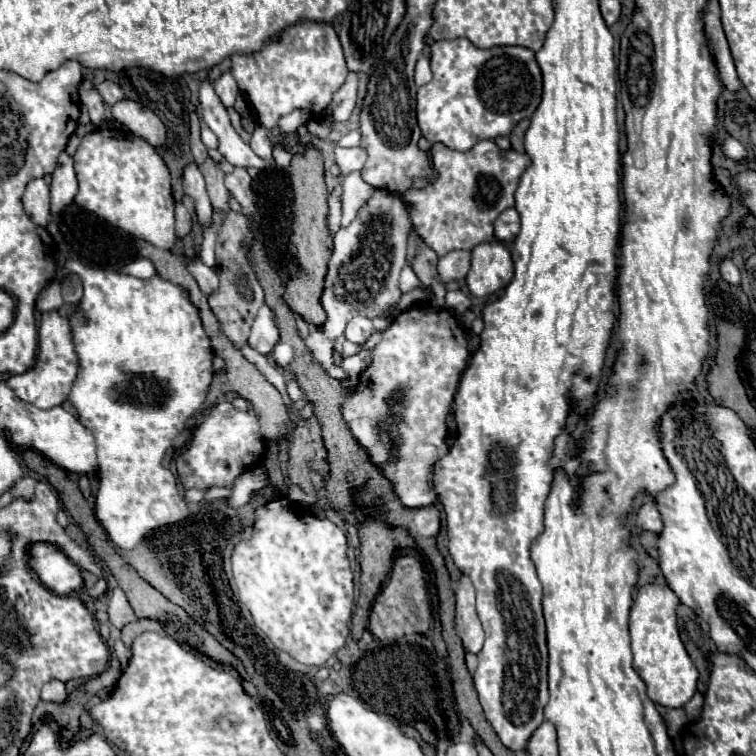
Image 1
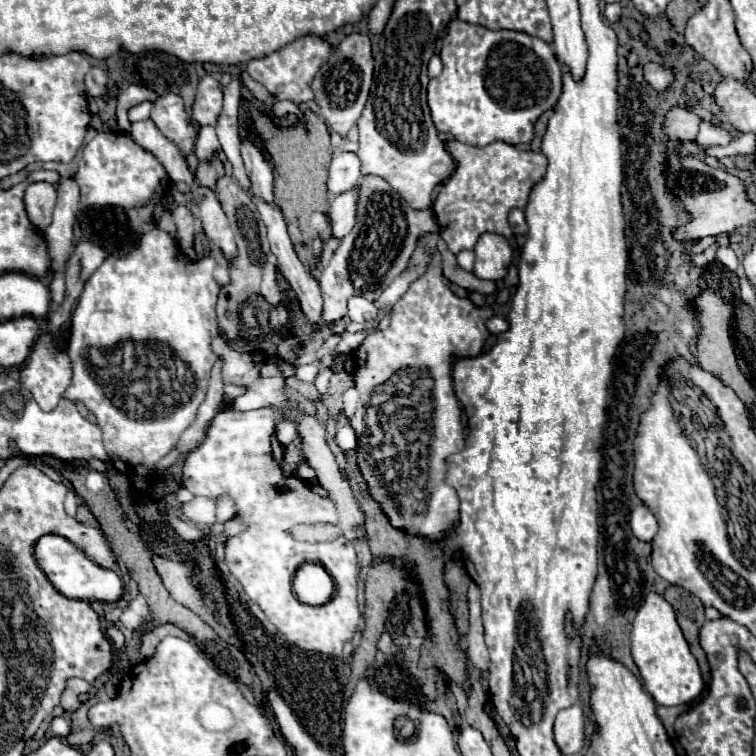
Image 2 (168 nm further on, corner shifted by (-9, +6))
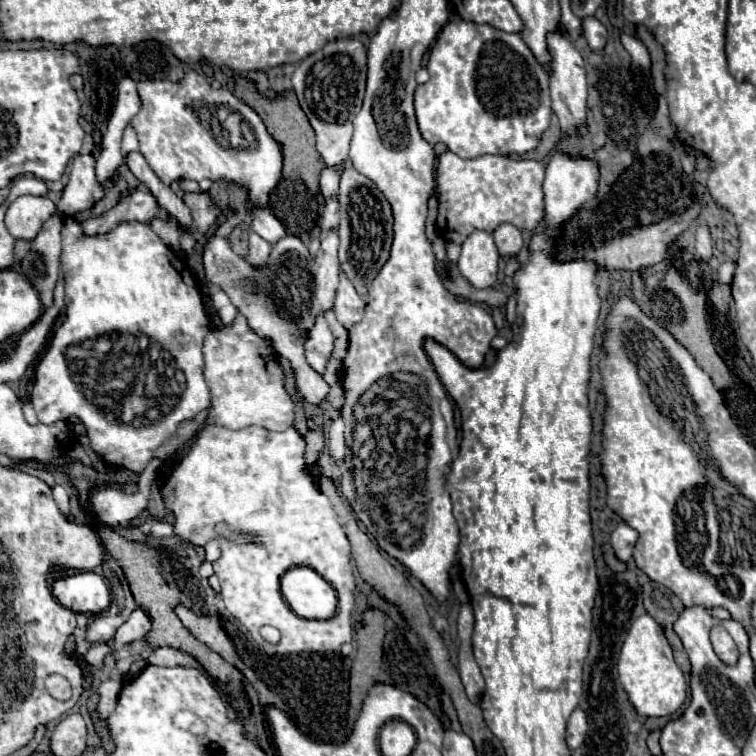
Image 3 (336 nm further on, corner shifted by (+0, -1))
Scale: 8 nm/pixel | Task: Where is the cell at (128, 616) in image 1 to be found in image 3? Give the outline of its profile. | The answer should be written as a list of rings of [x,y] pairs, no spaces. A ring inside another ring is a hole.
[[[137,608],[137,610],[133,610],[133,614],[129,616],[129,620],[117,628],[115,642],[117,642],[119,646],[127,646],[127,644],[131,644],[131,642],[135,642],[135,640],[145,638],[149,630],[151,630],[151,620],[149,620],[149,616],[147,616],[141,608]]]

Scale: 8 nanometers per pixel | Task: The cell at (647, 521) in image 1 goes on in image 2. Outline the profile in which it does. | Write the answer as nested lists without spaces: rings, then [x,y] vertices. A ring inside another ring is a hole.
[[[642,503],[632,511],[630,527],[632,527],[632,533],[634,533],[640,541],[652,541],[654,535],[656,535],[656,531],[658,531],[656,517],[654,517],[652,511],[650,511],[646,505],[642,505]]]

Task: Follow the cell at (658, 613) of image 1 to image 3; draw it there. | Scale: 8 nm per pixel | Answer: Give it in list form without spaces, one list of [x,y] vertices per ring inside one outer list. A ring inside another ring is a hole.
[[[649,614],[639,616],[631,624],[629,634],[621,648],[617,672],[619,672],[619,682],[621,682],[623,690],[627,692],[627,698],[639,716],[647,716],[647,718],[671,716],[673,712],[677,712],[683,706],[683,702],[687,698],[685,676],[673,660],[671,646],[667,642],[661,626],[653,618],[649,618]]]

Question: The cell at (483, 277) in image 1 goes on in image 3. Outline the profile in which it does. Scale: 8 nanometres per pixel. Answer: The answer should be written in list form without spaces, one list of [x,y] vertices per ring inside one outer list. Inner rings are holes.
[[[475,230],[461,244],[459,270],[475,288],[489,288],[497,280],[499,254],[489,232]]]

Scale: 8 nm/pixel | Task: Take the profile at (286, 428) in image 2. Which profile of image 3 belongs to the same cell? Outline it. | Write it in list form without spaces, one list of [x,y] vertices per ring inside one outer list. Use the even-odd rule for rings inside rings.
[[[237,314],[231,326],[211,330],[205,338],[203,354],[204,376],[211,394],[207,424],[223,426],[229,430],[243,430],[247,426],[285,430],[293,424],[295,402],[285,390],[283,366],[271,348],[271,340],[249,328],[245,316]]]

